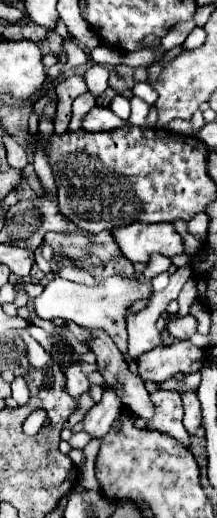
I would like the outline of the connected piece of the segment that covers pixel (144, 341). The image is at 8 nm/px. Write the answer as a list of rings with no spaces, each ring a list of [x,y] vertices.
[[[180,267],[174,275],[170,275],[168,287],[164,291],[152,295],[146,309],[142,309],[138,313],[128,311],[128,355],[130,355],[130,359],[136,359],[136,355],[142,355],[144,351],[150,351],[158,345],[164,347],[164,345],[176,343],[174,337],[170,337],[170,341],[162,339],[160,331],[156,329],[156,321],[164,313],[166,305],[178,297],[180,289],[184,287],[184,283],[188,281],[190,275],[192,275],[190,267]]]

